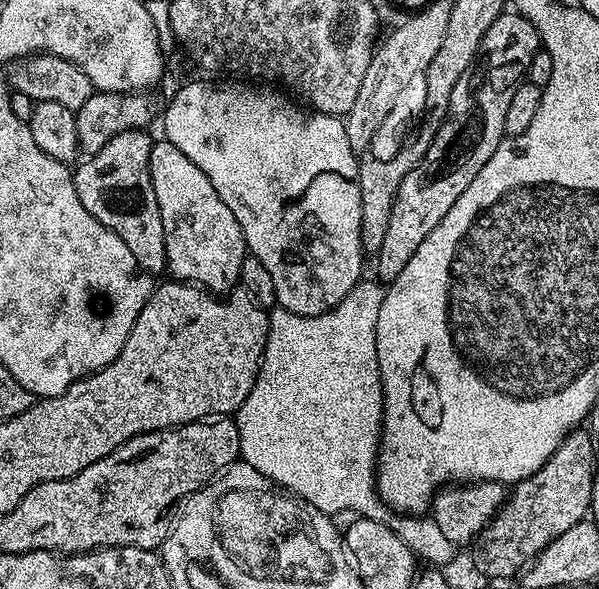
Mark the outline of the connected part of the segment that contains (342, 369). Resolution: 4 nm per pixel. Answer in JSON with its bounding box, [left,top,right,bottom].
[234,279,458,567]

